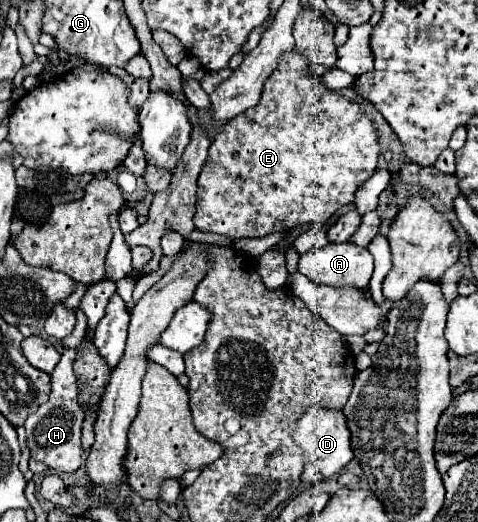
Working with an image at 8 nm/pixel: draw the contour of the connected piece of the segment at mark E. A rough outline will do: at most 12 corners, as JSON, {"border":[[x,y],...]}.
{"border":[[297,52],[215,136],[197,230],[325,224],[373,120]]}

